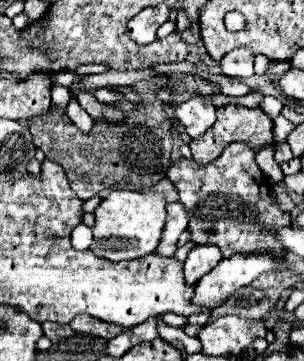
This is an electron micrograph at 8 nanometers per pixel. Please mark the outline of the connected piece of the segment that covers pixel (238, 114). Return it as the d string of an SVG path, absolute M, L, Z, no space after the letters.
M228 104L228 106L220 106L216 110L216 122L198 138L190 144L190 150L192 150L192 158L200 164L210 164L214 162L218 156L220 156L220 150L224 150L226 144L230 142L250 142L250 146L254 150L258 150L262 144L268 144L272 142L272 120L266 114L262 108L244 108L244 106L234 106L234 104Z

